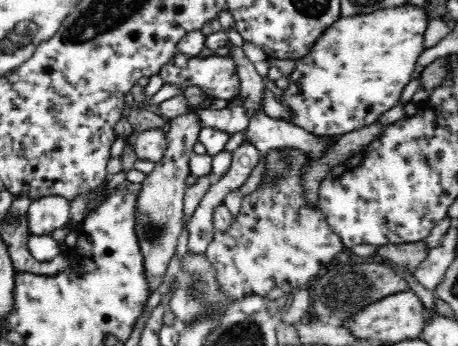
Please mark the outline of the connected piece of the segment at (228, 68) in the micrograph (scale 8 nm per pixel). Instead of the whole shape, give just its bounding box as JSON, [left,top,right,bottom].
[160,52,240,104]

